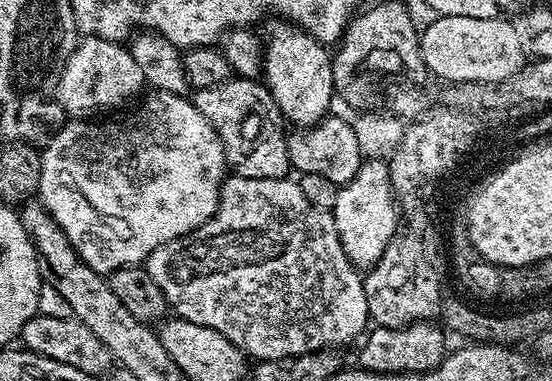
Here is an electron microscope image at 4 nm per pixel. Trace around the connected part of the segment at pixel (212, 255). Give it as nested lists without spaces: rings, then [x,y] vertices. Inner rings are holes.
[[[291,178],[286,184],[239,184],[239,192],[243,192],[243,196],[247,196],[247,200],[243,200],[243,196],[239,196],[239,212],[247,212],[247,216],[239,216],[239,220],[251,220],[251,224],[247,224],[247,228],[251,228],[251,236],[255,236],[255,232],[259,232],[259,240],[239,240],[239,228],[223,228],[223,232],[219,232],[219,236],[215,236],[215,240],[199,240],[199,244],[191,244],[191,248],[183,248],[183,252],[175,252],[175,244],[171,243],[171,248],[161,246],[157,250],[153,250],[151,257],[145,261],[147,273],[151,275],[153,282],[157,282],[157,286],[161,286],[170,311],[178,319],[197,322],[201,326],[209,326],[213,330],[225,334],[225,338],[229,338],[229,342],[233,342],[233,346],[237,346],[249,358],[254,358],[256,361],[300,356],[306,352],[339,350],[342,349],[342,344],[347,344],[350,340],[358,341],[364,335],[369,324],[363,276],[360,269],[349,262],[345,250],[341,250],[341,238],[337,238],[337,226],[330,211],[313,206],[313,202],[309,202],[309,198],[305,198],[305,194],[301,194],[301,186],[298,182]],[[271,212],[279,212],[279,224],[275,224],[275,228],[283,228],[283,232],[271,232],[271,240],[263,240],[263,228],[271,228],[271,224],[263,224],[263,220],[271,220]]]

